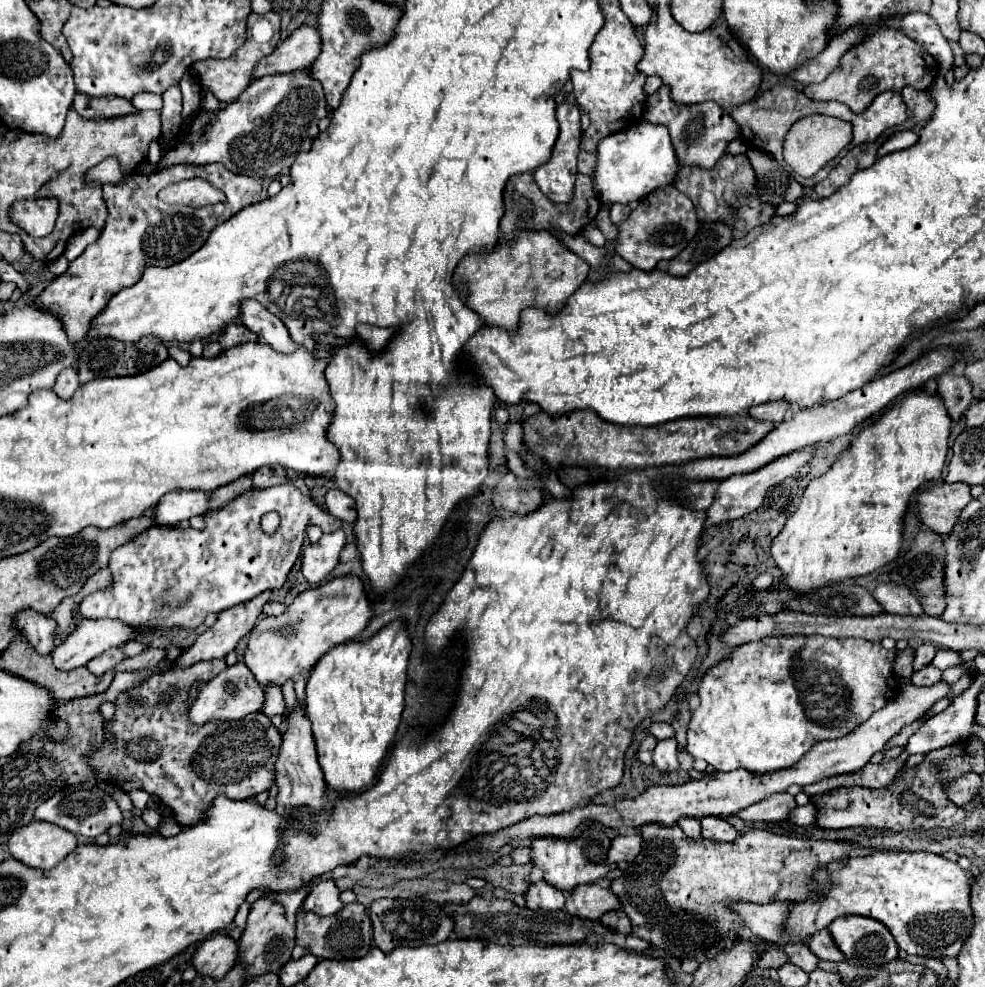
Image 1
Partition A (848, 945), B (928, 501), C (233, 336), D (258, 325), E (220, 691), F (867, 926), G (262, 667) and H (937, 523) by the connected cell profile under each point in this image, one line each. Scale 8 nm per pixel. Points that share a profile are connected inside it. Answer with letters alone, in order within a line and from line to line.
A F
B H
C
D
E
G

